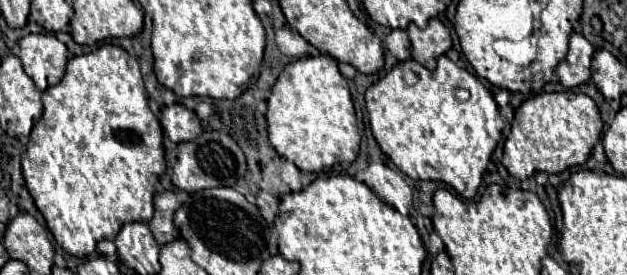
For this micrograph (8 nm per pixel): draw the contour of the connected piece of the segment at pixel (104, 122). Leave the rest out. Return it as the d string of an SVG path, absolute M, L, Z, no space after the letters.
M104 44L94 52L68 60L64 78L46 88L42 102L44 114L30 132L30 142L22 156L22 175L62 250L76 258L86 258L96 250L96 242L114 240L118 226L152 218L154 190L166 170L162 126L148 108L140 66L122 46Z

